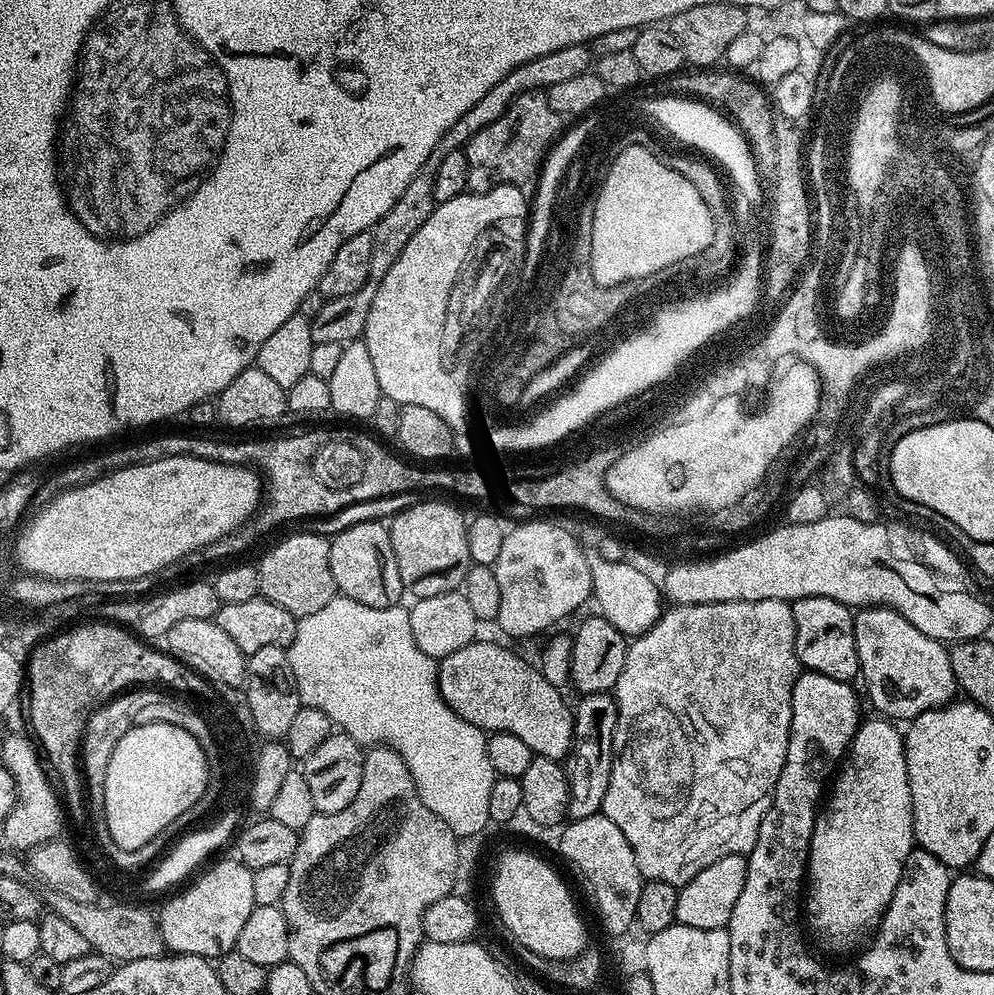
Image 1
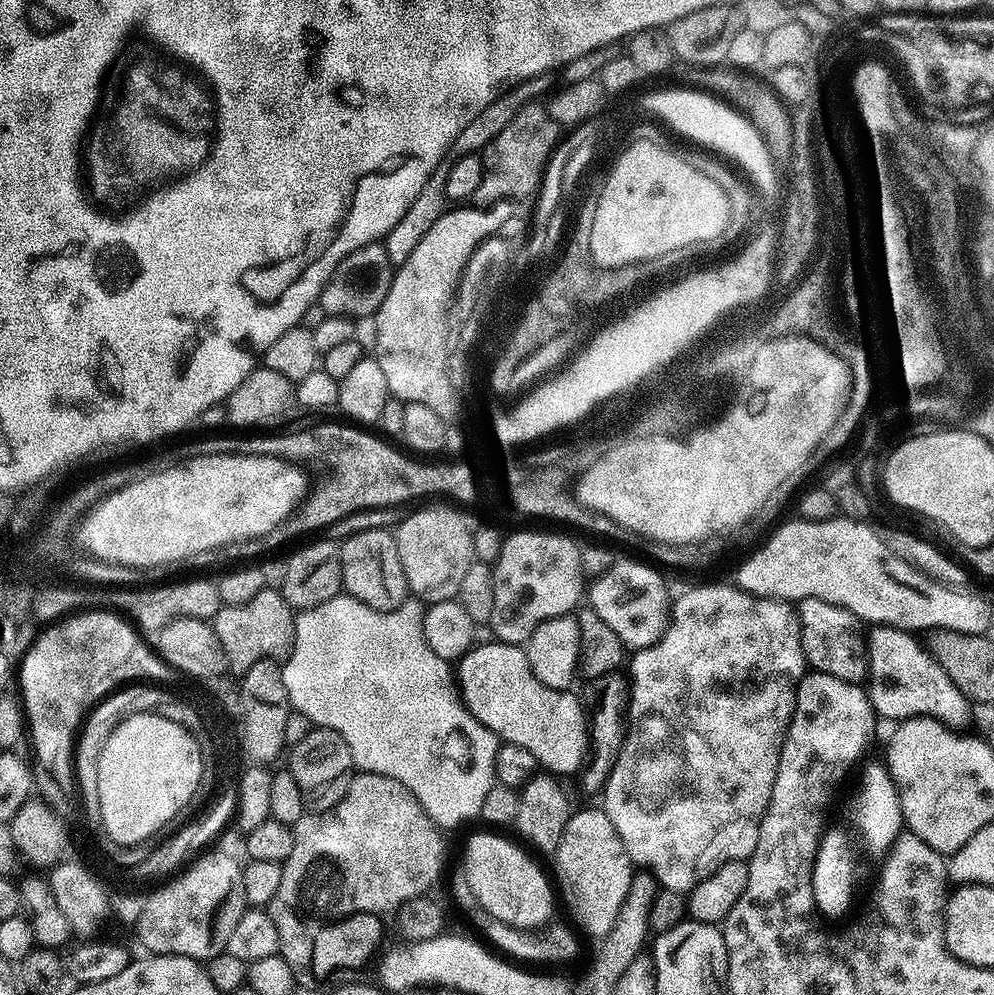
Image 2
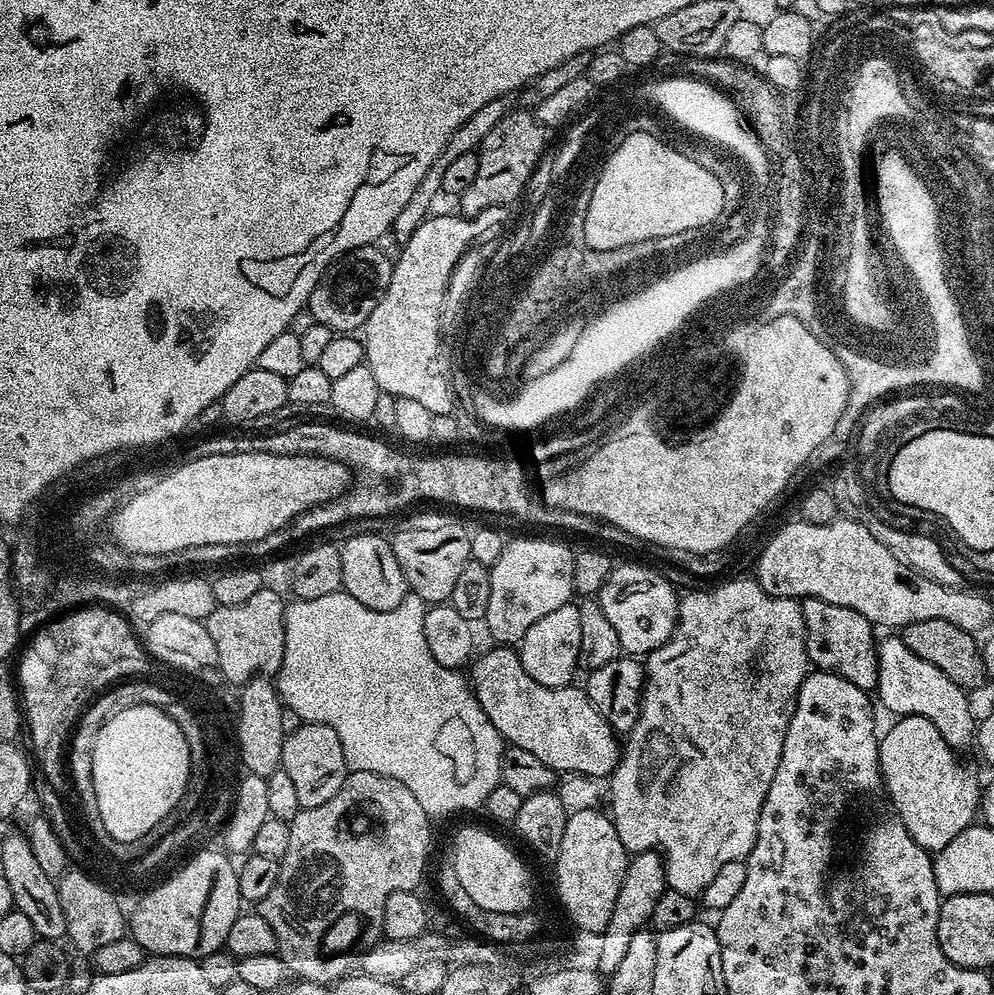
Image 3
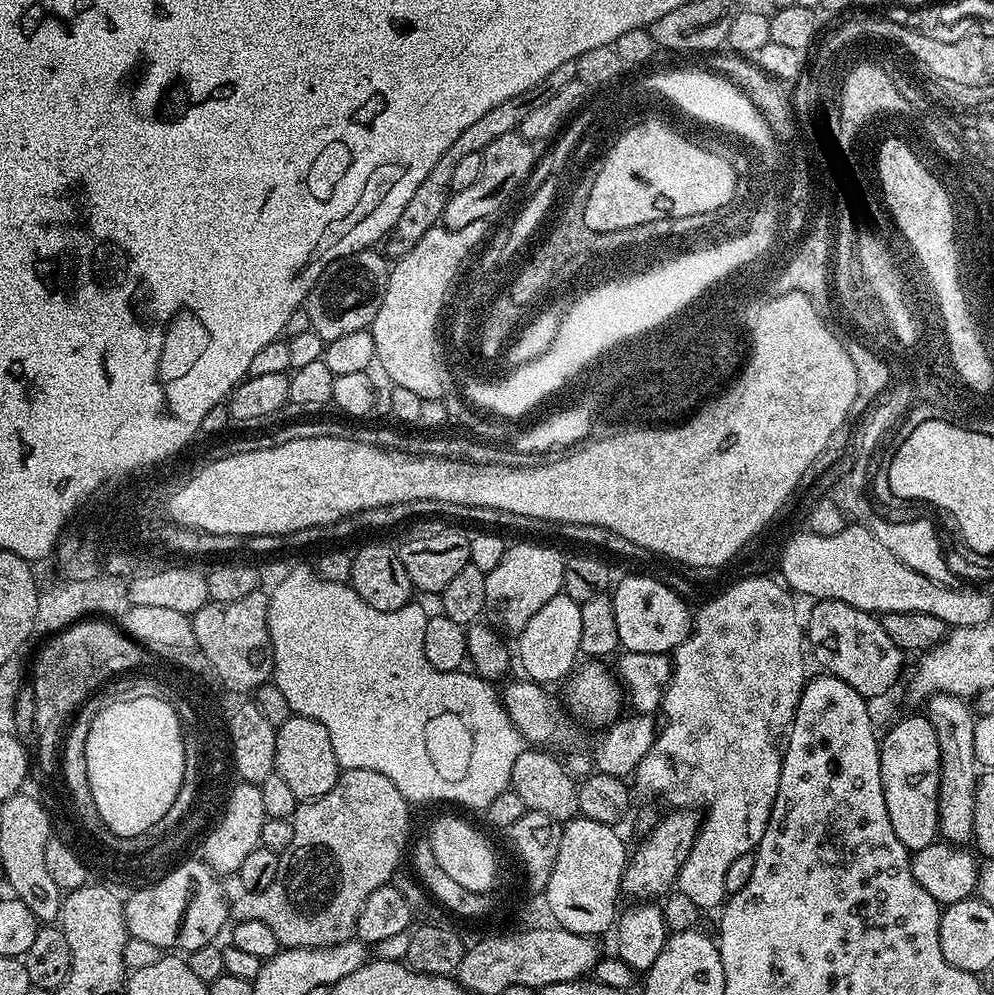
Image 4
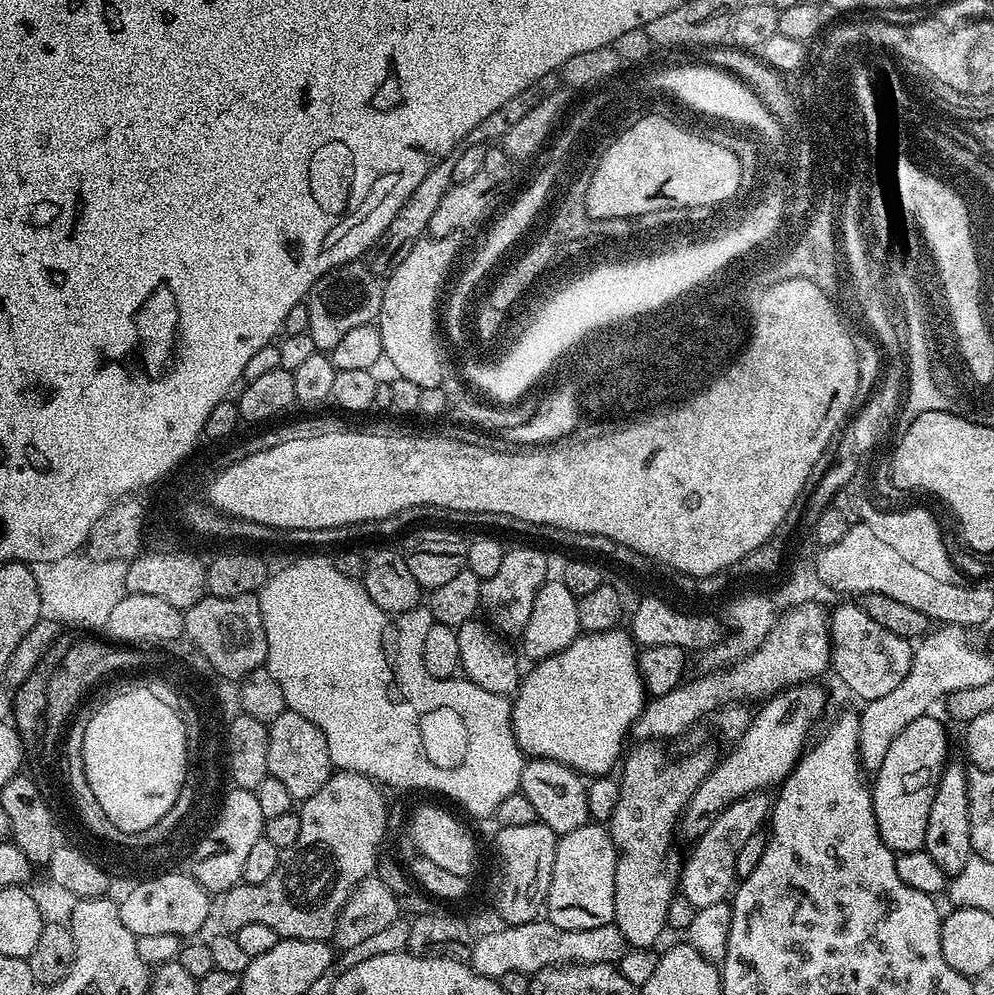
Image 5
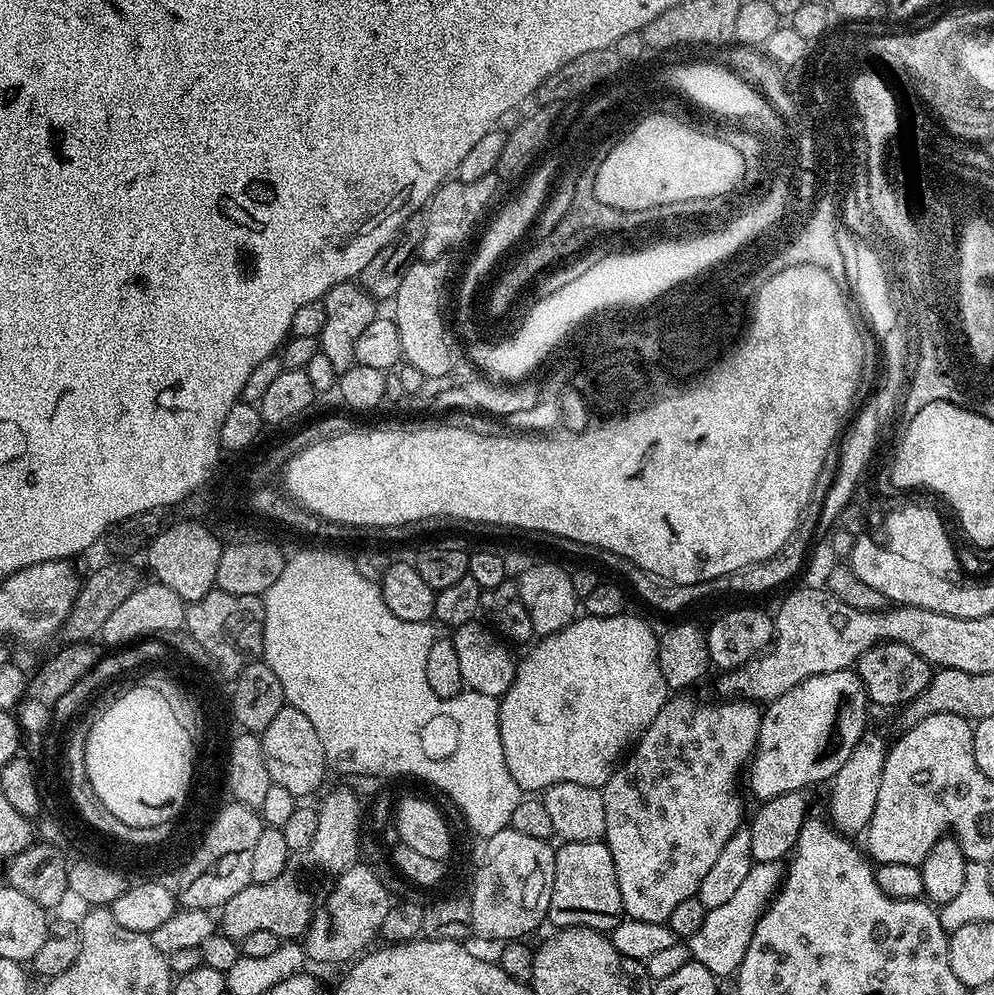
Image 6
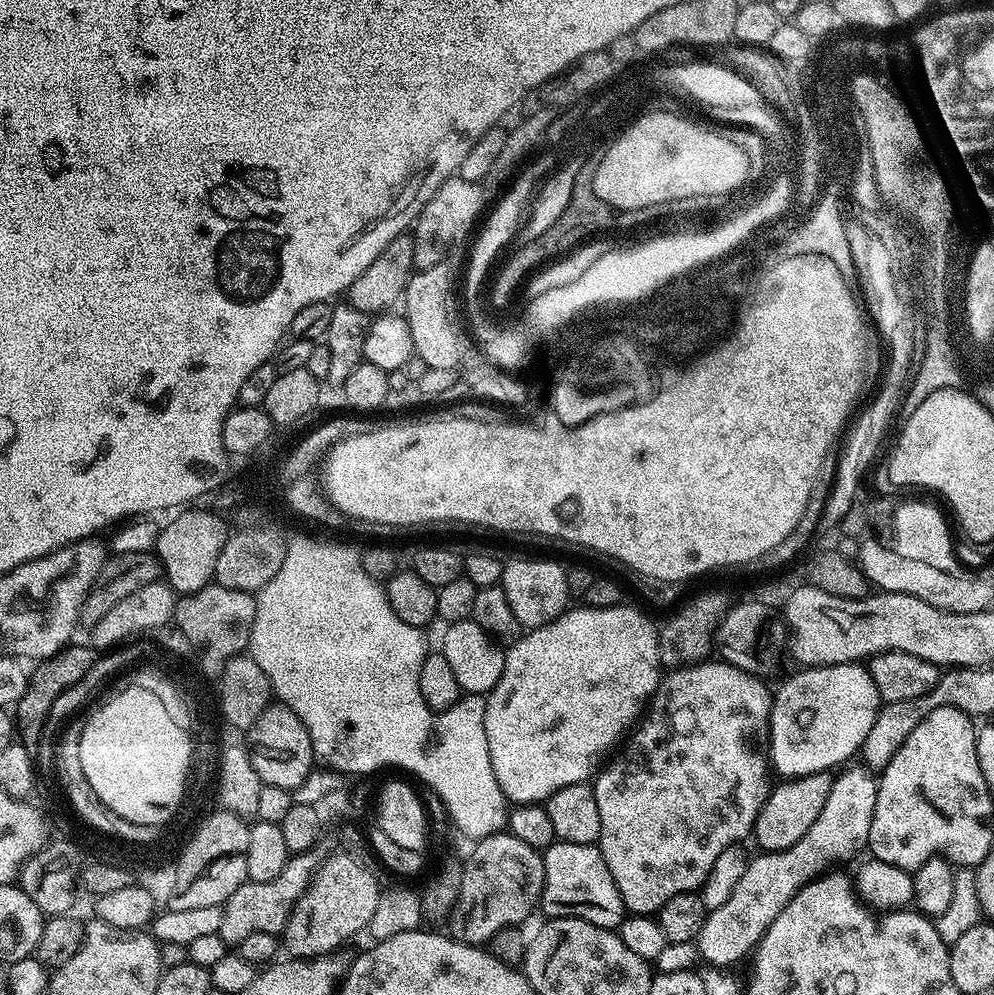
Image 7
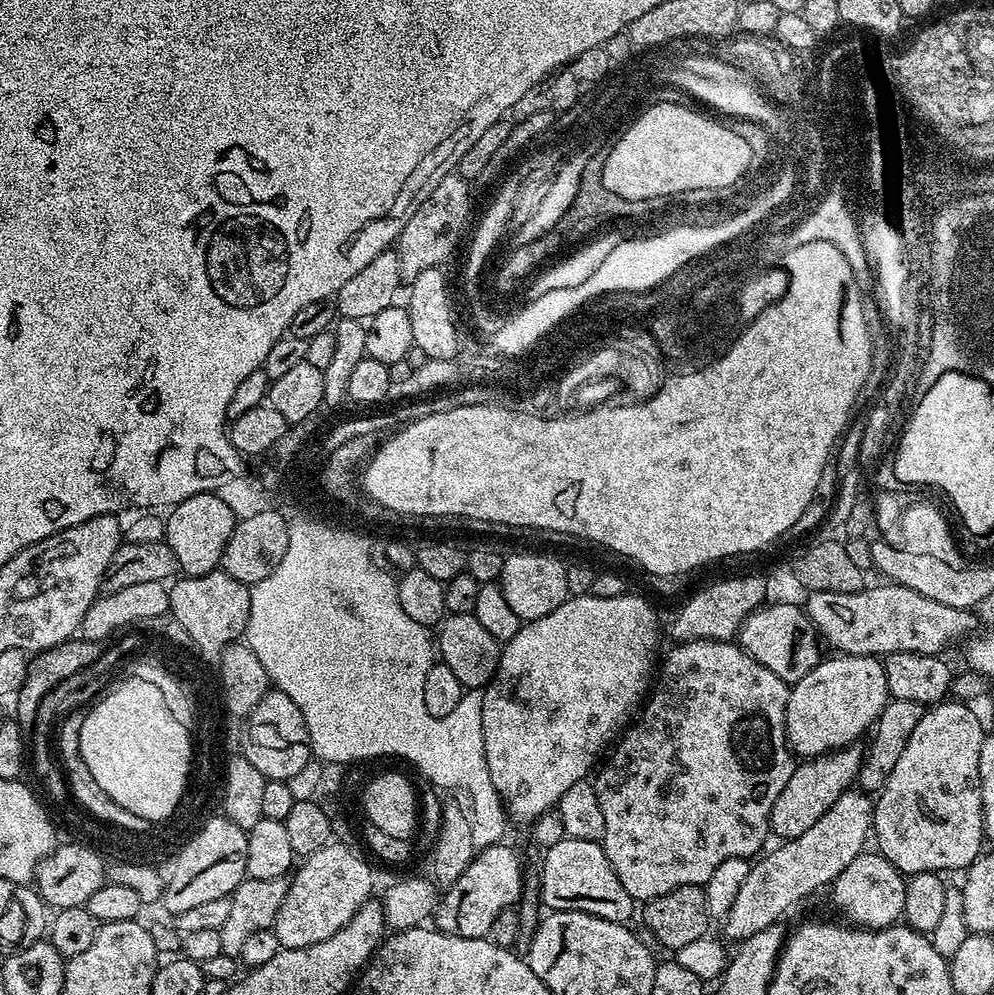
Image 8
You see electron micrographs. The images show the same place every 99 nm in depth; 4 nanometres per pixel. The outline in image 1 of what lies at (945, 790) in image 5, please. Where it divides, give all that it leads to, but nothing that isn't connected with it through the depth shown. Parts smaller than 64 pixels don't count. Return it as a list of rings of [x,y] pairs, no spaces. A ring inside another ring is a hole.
[[[865,606],[859,609],[854,616],[854,638],[858,646],[860,676],[868,687],[868,696],[872,699],[873,706],[880,711],[877,713],[881,717],[891,718],[896,722],[911,722],[926,710],[943,708],[957,695],[954,670],[948,657],[949,649],[941,641],[922,634],[918,626],[906,622],[906,618],[902,618],[902,614],[898,614],[893,608]]]

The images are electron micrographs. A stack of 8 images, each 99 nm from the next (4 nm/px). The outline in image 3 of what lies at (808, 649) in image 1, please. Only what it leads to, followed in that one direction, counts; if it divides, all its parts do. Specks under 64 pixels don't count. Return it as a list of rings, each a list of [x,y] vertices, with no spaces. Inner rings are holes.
[[[811,598],[803,601],[804,641],[809,661],[821,672],[833,672],[846,682],[865,690],[875,689],[878,682],[878,636],[875,636],[874,625],[858,610],[846,606],[831,604],[825,600]]]

